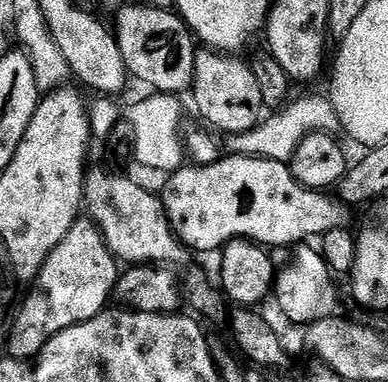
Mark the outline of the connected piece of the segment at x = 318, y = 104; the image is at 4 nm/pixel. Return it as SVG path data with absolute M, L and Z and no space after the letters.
M307 95L299 99L294 98L282 109L270 114L255 129L247 132L230 134L225 141L228 154L243 157L265 158L267 161L290 162L300 146L302 139L315 133L338 134L341 131L340 119L333 110L328 96Z

